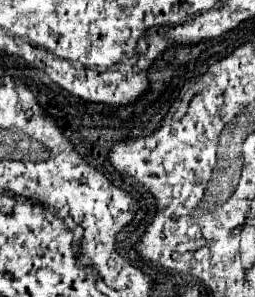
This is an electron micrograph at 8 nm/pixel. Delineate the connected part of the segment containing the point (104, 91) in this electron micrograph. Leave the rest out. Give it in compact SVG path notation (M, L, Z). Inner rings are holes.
M140 52L136 64L130 64L126 66L126 62L122 64L116 64L108 70L92 70L92 68L86 68L86 66L76 66L76 68L62 68L62 88L68 90L70 94L74 96L80 96L82 100L88 100L88 102L102 102L102 104L114 104L114 106L120 106L120 104L128 104L128 102L134 102L142 92L146 92L148 88L148 80L146 80L146 68L148 64L152 62L152 56L150 52Z

